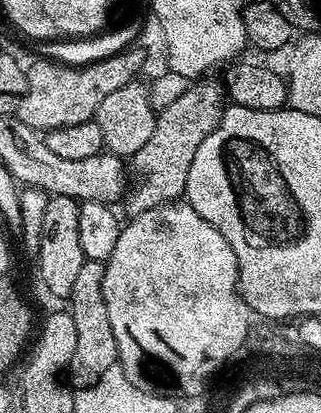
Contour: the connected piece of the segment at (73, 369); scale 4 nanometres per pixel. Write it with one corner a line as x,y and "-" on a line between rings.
85,260
66,299
66,309
74,316
74,329
78,332
74,360
68,363
70,382
76,388
95,384
99,378
106,376
109,368
117,365
120,357
118,344
114,340
114,328
110,328
110,316
106,313
106,300
102,296
103,279
104,263

